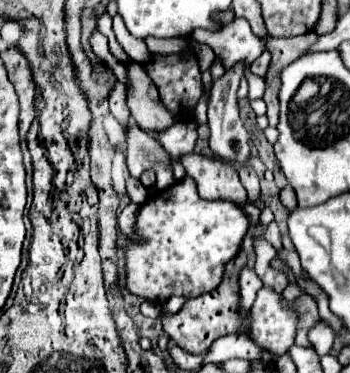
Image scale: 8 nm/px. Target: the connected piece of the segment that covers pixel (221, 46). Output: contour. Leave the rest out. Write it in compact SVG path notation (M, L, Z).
M244 18L232 20L228 26L224 26L224 30L220 30L220 34L212 34L210 30L196 30L192 38L196 42L208 44L216 54L220 54L226 68L240 62L240 58L250 64L262 52L260 38L254 36Z

